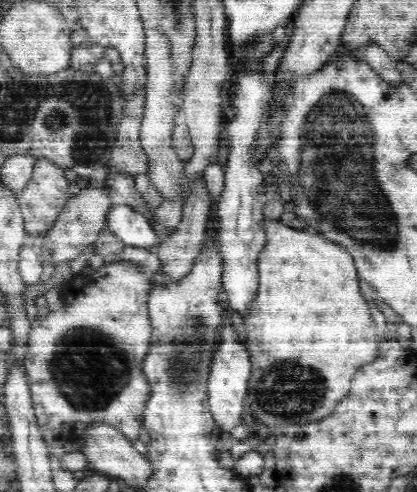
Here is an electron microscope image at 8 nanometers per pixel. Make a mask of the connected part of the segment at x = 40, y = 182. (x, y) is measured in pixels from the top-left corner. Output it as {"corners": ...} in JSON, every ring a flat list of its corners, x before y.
{"corners":[[41,158,35,161,31,170,30,182,20,193,18,199,18,207,28,233,44,233,56,222,60,211,72,197,68,193,69,183,64,175,64,170,51,160]]}

